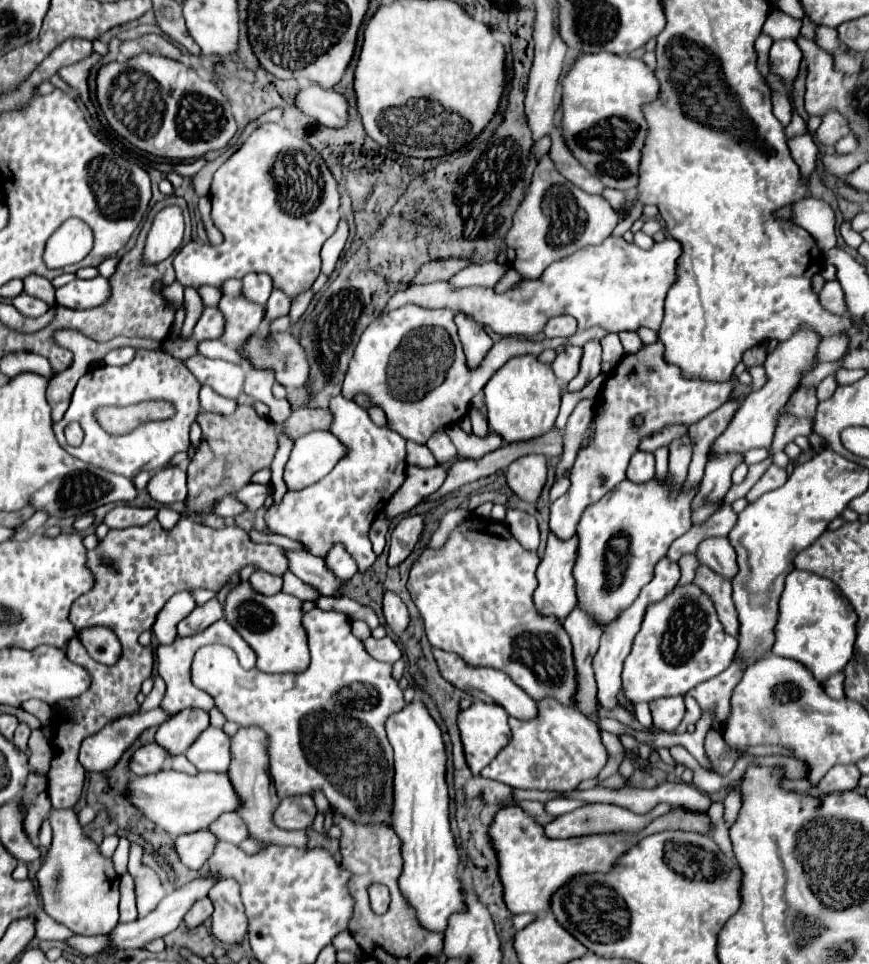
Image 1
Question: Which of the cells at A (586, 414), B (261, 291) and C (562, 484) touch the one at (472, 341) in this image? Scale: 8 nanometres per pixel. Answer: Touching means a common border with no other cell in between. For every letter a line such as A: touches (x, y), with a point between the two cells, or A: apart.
A: apart
B: apart
C: apart

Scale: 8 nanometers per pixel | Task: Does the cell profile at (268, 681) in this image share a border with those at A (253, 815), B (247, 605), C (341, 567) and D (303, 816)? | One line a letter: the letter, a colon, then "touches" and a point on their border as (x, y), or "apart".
A: touches (268, 755)
B: touches (308, 651)
C: apart
D: touches (295, 795)

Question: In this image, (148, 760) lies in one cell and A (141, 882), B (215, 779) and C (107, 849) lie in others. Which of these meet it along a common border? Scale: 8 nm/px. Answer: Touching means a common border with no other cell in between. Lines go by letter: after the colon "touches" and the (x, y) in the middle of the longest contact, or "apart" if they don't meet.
A: apart
B: touches (149, 774)
C: apart

